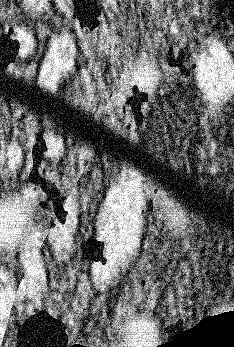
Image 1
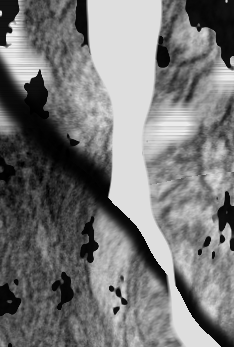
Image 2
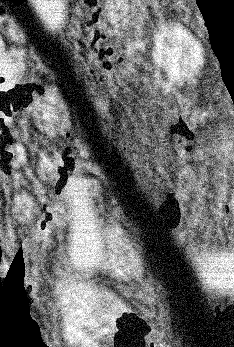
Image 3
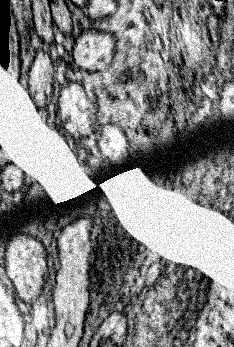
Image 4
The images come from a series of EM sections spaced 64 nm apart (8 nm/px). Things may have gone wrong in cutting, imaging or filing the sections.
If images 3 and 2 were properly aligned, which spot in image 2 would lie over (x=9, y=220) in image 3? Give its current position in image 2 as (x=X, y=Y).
(x=233, y=190)

